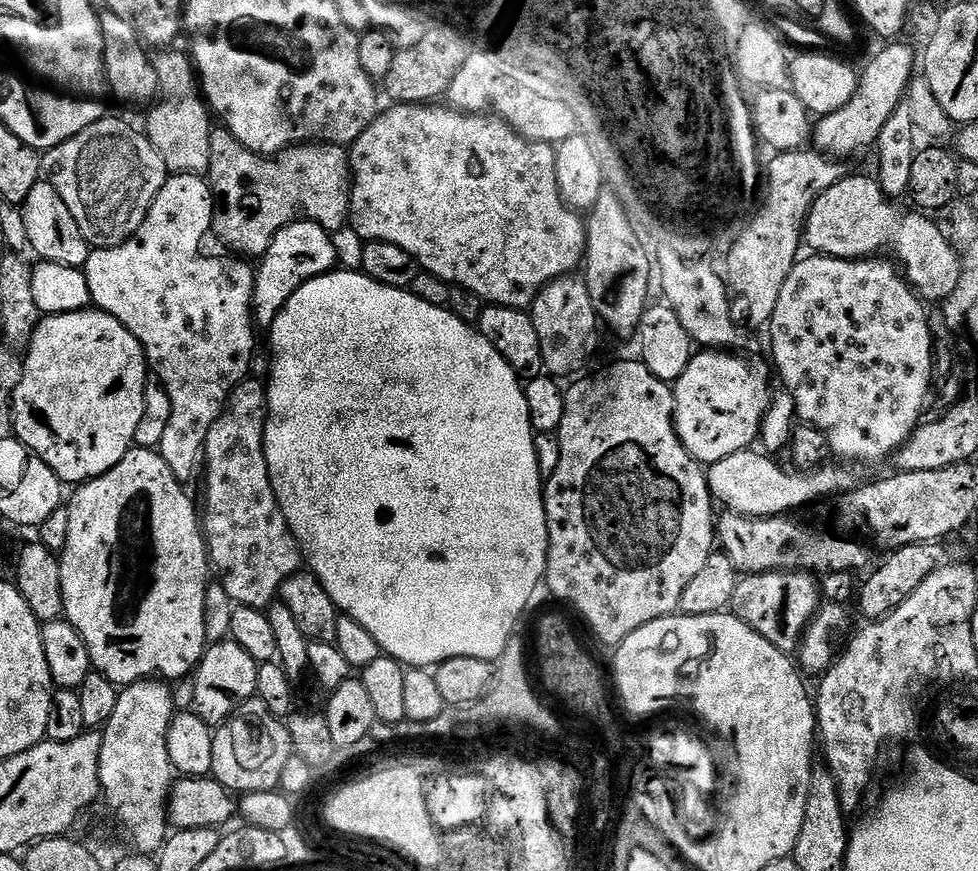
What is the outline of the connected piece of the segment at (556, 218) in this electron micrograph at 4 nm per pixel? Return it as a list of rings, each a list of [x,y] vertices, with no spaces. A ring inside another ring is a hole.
[[[401,104],[389,107],[389,112],[381,111],[372,125],[350,145],[352,177],[352,190],[348,202],[350,228],[361,236],[361,241],[381,240],[394,246],[402,246],[402,250],[406,250],[406,254],[415,258],[427,275],[436,276],[439,281],[444,281],[449,286],[464,288],[489,305],[500,304],[501,309],[527,309],[549,284],[575,273],[576,267],[579,264],[581,267],[586,260],[588,229],[585,221],[565,204],[560,194],[556,173],[557,149],[551,143],[528,140],[497,115],[471,115],[466,111],[457,111],[451,106],[436,107],[440,106]]]

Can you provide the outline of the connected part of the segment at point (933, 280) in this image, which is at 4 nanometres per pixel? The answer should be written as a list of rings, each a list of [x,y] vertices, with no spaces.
[[[848,176],[827,185],[816,197],[808,212],[803,239],[812,247],[813,253],[821,256],[833,256],[839,260],[863,260],[887,254],[894,258],[897,265],[902,266],[903,275],[909,284],[925,301],[944,300],[956,292],[960,284],[962,265],[960,255],[952,249],[952,243],[944,236],[944,229],[931,215],[919,210],[903,212],[899,203],[893,202],[880,189],[879,179],[868,176]]]

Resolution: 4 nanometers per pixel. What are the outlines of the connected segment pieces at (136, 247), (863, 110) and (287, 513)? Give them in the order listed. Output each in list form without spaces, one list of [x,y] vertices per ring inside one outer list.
[[[169,175],[162,186],[162,190],[154,198],[154,202],[150,206],[150,210],[146,214],[142,226],[138,226],[136,233],[126,242],[122,242],[113,248],[98,248],[89,251],[88,260],[82,267],[84,277],[88,283],[88,289],[92,295],[92,304],[99,311],[109,312],[139,342],[141,348],[144,349],[144,358],[149,369],[154,373],[155,379],[164,385],[170,402],[170,414],[169,422],[166,426],[166,434],[162,434],[162,442],[158,451],[162,459],[166,462],[166,466],[170,466],[174,478],[178,478],[181,482],[188,482],[188,479],[195,474],[196,467],[201,467],[206,434],[210,430],[210,426],[223,412],[229,396],[232,395],[233,388],[249,375],[248,367],[252,364],[252,351],[256,348],[256,340],[252,337],[252,328],[254,329],[252,299],[254,298],[254,286],[256,285],[256,273],[253,265],[250,266],[248,264],[251,263],[245,262],[240,258],[233,258],[228,254],[224,254],[224,257],[207,256],[200,249],[204,244],[204,239],[210,236],[212,232],[213,207],[214,197],[207,179],[199,176]]]
[[[892,42],[892,43],[889,43],[888,45],[885,45],[884,46],[884,50],[880,53],[878,53],[866,66],[864,72],[863,70],[861,71],[861,74],[859,75],[859,78],[858,78],[858,81],[857,81],[857,88],[856,88],[856,92],[854,95],[851,96],[851,100],[850,102],[840,108],[839,110],[837,111],[834,111],[832,112],[830,115],[828,116],[824,116],[824,117],[821,117],[818,121],[817,121],[817,124],[815,125],[815,128],[814,128],[814,133],[813,133],[813,136],[812,136],[812,140],[813,140],[813,143],[816,142],[816,145],[815,146],[815,149],[817,151],[820,151],[821,153],[823,153],[822,151],[824,152],[828,152],[834,156],[834,158],[840,158],[840,157],[836,157],[836,156],[850,156],[864,148],[868,148],[872,145],[872,147],[879,141],[879,138],[880,138],[880,134],[881,134],[881,130],[883,128],[883,126],[885,126],[886,122],[889,121],[889,118],[890,118],[890,115],[892,115],[892,113],[894,112],[894,110],[897,109],[897,106],[900,105],[900,103],[903,103],[903,100],[905,99],[905,96],[904,96],[904,92],[908,86],[908,82],[912,76],[912,72],[914,70],[914,64],[916,62],[916,65],[917,65],[917,62],[918,62],[918,50],[916,52],[915,48],[910,45],[910,44],[900,44],[901,42]]]
[[[333,270],[324,276],[316,276],[310,282],[306,282],[300,289],[292,295],[286,302],[286,306],[276,316],[270,329],[272,335],[272,373],[266,379],[266,395],[268,397],[268,407],[266,409],[266,423],[264,425],[264,453],[268,463],[268,473],[272,489],[276,495],[277,502],[280,503],[282,514],[286,518],[288,528],[296,543],[300,545],[300,550],[305,561],[308,560],[310,571],[322,582],[326,594],[336,604],[337,609],[343,615],[354,618],[374,638],[379,642],[381,649],[388,652],[396,660],[408,664],[412,668],[427,669],[429,666],[439,666],[450,658],[459,656],[473,656],[479,660],[495,661],[500,658],[506,650],[508,640],[517,631],[516,623],[520,620],[520,615],[528,608],[528,603],[532,600],[532,595],[536,592],[536,587],[541,587],[544,580],[544,572],[548,568],[548,523],[544,513],[544,484],[538,470],[538,458],[536,457],[536,436],[530,418],[530,406],[525,389],[522,387],[521,377],[506,362],[506,358],[500,353],[496,345],[491,344],[473,325],[460,320],[447,307],[439,308],[427,302],[420,301],[413,296],[411,291],[403,288],[391,288],[385,284],[380,284],[376,280],[371,280],[364,275],[363,271],[340,272]]]

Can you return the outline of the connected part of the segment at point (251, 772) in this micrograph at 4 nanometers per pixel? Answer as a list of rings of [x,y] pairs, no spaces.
[[[253,698],[241,703],[230,719],[221,725],[212,739],[213,779],[234,794],[275,791],[283,767],[292,755],[292,739],[283,719],[276,720],[273,709],[263,700]]]

